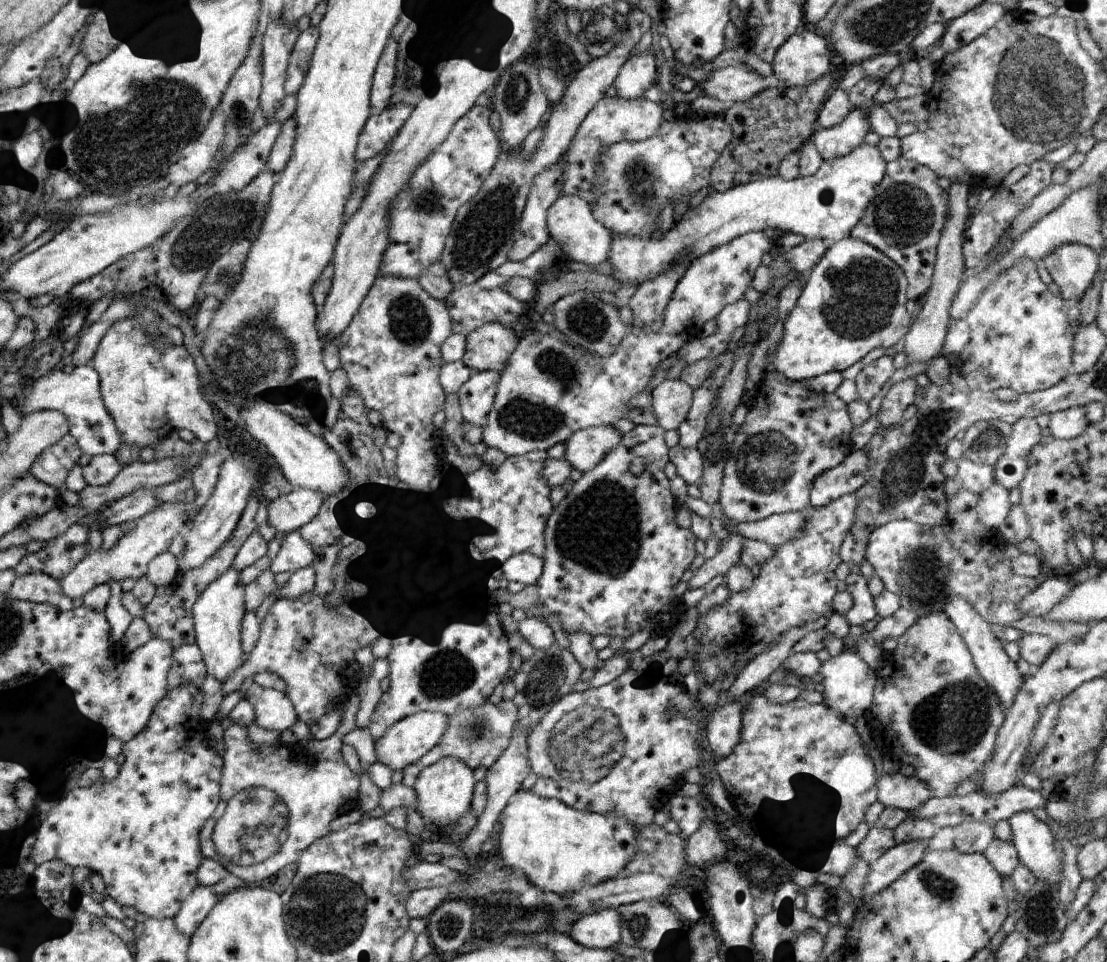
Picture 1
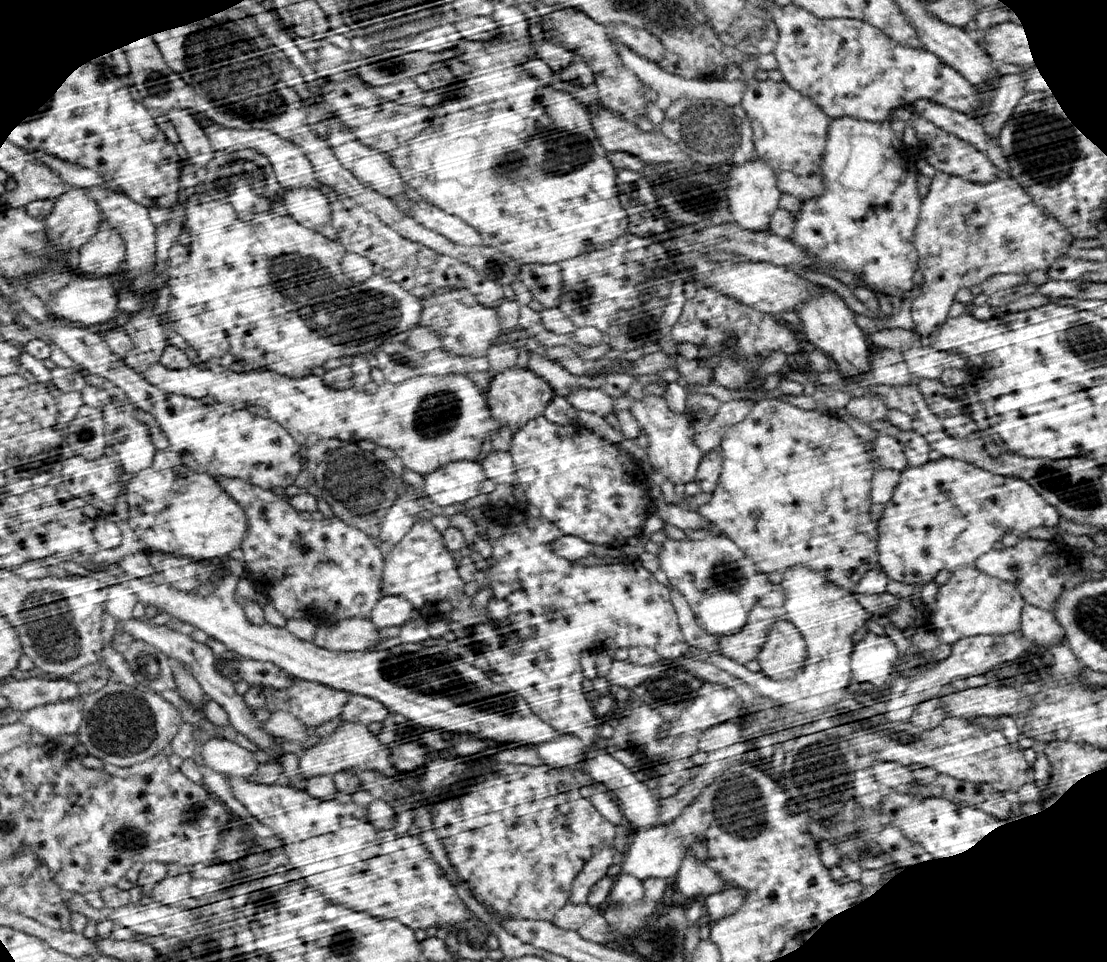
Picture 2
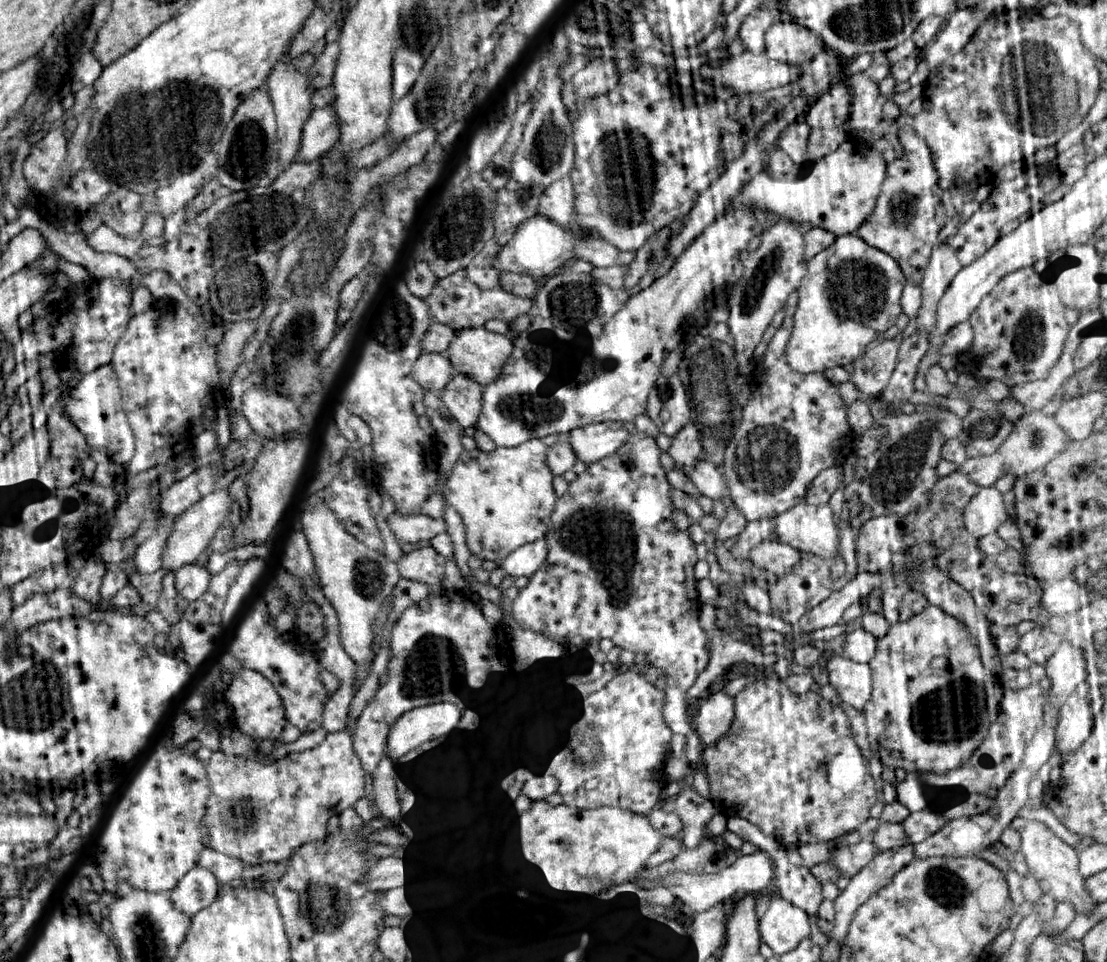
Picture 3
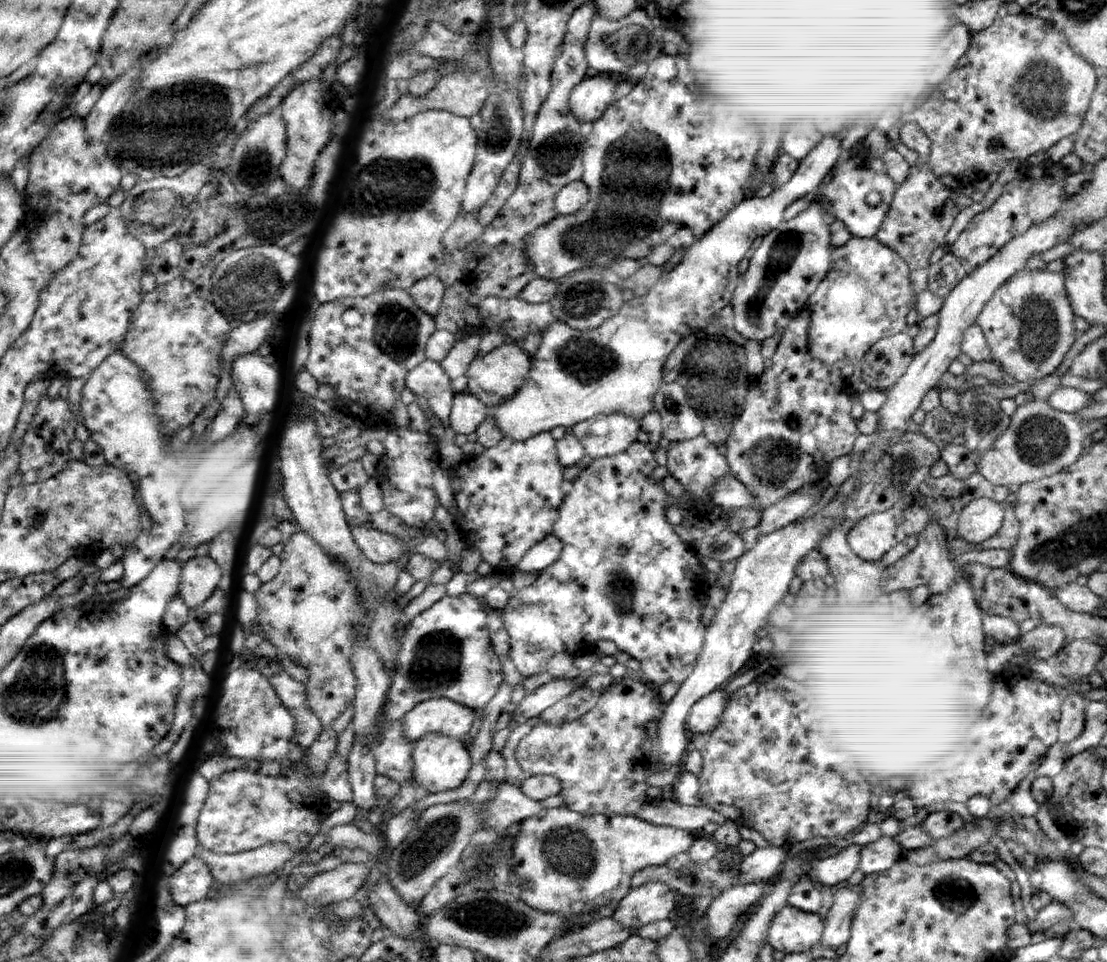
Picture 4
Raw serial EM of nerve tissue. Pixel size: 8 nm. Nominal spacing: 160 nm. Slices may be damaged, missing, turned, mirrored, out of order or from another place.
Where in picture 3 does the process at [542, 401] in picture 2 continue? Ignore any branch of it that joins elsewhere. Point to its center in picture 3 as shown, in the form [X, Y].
[481, 354]

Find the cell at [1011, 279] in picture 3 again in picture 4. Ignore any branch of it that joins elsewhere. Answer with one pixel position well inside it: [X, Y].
[1029, 325]

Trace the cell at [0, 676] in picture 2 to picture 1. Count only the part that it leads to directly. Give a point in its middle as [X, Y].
[1074, 267]

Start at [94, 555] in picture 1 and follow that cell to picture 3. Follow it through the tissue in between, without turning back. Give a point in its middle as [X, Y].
[192, 532]

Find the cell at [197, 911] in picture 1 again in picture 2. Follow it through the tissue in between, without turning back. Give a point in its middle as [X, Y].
[1038, 626]

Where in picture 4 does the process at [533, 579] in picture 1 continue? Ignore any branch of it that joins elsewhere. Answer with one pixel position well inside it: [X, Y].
[546, 552]

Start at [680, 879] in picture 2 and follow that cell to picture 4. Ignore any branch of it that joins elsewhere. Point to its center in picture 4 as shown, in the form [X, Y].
[651, 902]

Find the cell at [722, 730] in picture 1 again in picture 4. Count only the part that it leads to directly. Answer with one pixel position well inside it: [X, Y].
[706, 715]

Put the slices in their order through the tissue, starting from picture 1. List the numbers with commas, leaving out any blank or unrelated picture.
1, 3, 4, 2

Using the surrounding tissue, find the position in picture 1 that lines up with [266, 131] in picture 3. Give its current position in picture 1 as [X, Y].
[253, 124]

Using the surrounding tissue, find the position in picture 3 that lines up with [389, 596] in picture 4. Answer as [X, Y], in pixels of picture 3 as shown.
[393, 594]

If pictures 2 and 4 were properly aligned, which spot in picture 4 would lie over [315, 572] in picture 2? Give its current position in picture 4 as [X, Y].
[797, 422]

